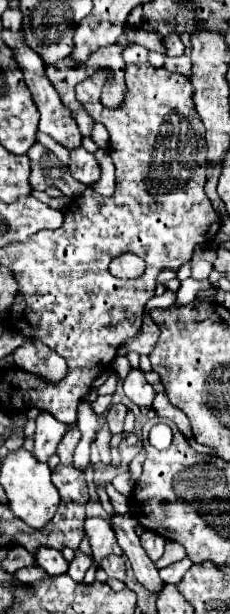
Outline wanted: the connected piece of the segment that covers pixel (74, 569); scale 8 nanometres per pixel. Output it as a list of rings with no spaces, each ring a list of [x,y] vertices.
[[[75,551],[75,559],[69,563],[69,575],[75,579],[75,581],[83,581],[83,575],[85,575],[85,571],[89,569],[93,565],[93,561],[91,561],[91,557],[87,557],[85,553],[81,553],[81,551]]]

